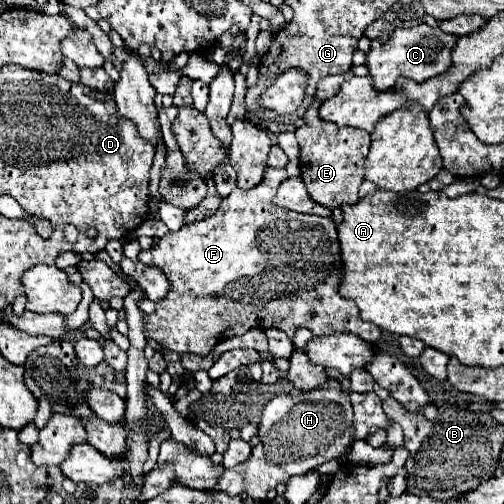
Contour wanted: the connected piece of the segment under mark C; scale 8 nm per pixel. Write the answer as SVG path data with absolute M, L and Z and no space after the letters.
M420 24L416 28L396 28L396 32L392 32L392 38L386 42L372 40L372 48L366 54L366 64L370 68L370 76L374 78L374 88L390 90L400 76L424 82L432 76L444 74L448 68L452 68L452 48L456 46L456 40L458 36L442 32L428 24Z

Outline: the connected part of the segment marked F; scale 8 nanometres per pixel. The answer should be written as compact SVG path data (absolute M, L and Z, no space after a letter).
M266 168L264 180L256 188L236 188L220 202L216 214L202 222L184 224L178 232L170 232L160 238L150 250L140 252L138 260L160 268L172 284L168 296L156 304L156 312L146 316L148 338L176 354L192 352L198 356L206 356L214 344L224 338L244 334L250 328L266 330L276 326L290 338L294 338L298 328L310 328L314 336L352 332L368 342L376 342L380 338L380 328L372 322L360 320L358 308L338 294L344 268L334 220L278 208L272 202L280 182L286 178L288 174L284 168Z

